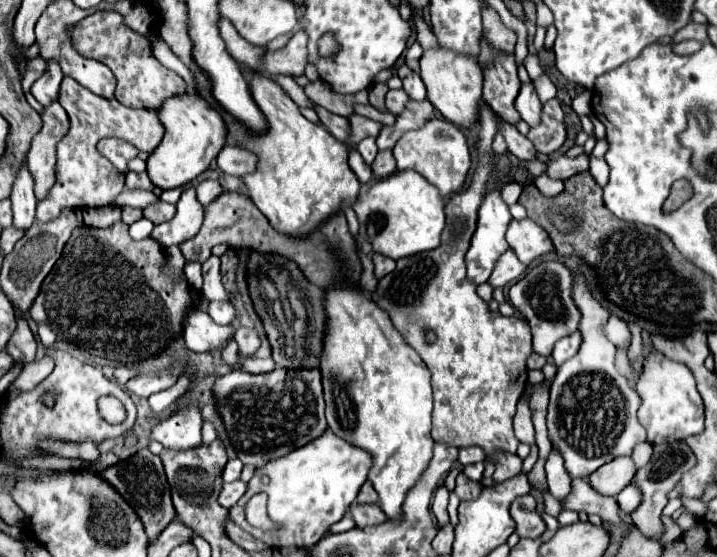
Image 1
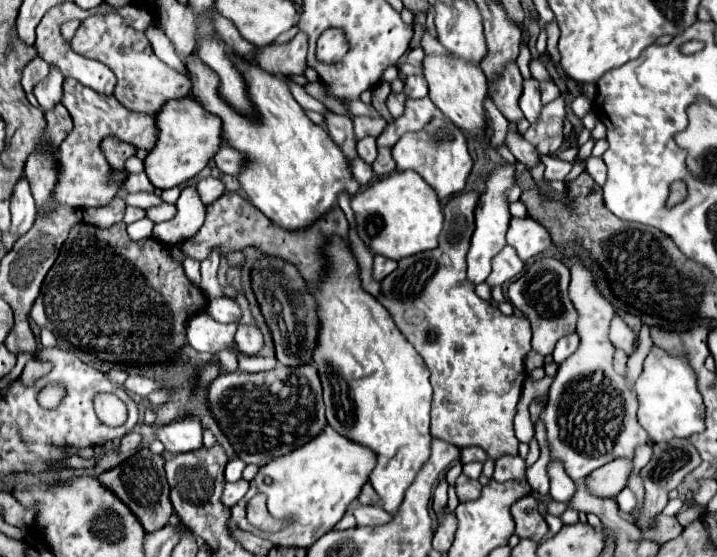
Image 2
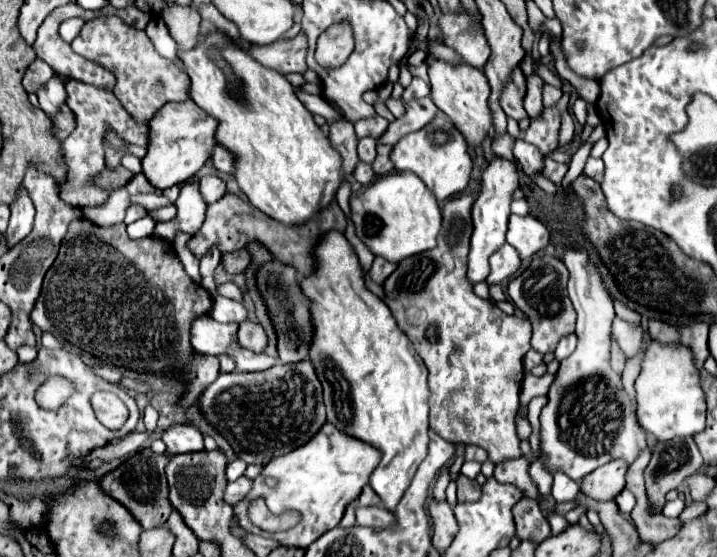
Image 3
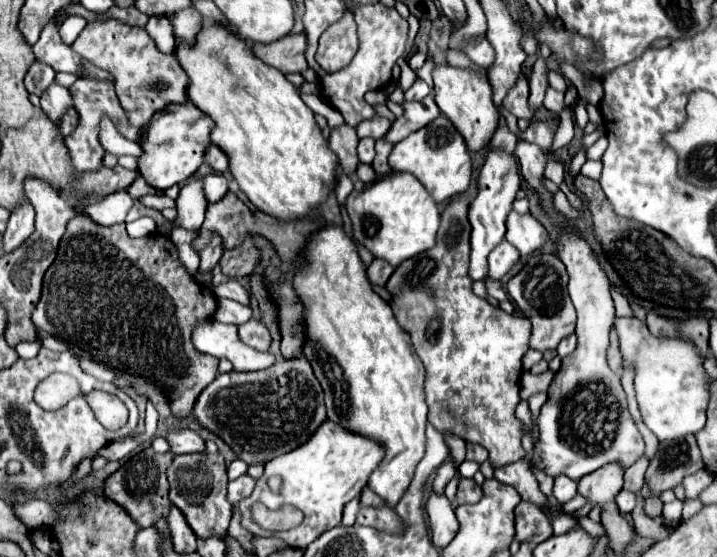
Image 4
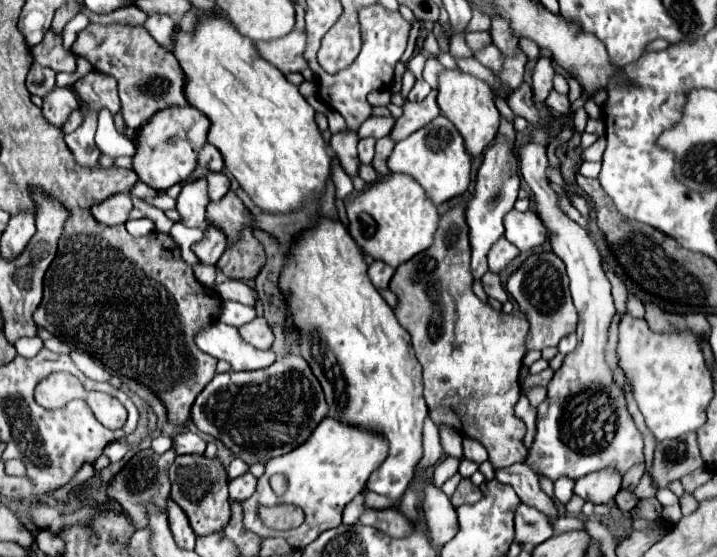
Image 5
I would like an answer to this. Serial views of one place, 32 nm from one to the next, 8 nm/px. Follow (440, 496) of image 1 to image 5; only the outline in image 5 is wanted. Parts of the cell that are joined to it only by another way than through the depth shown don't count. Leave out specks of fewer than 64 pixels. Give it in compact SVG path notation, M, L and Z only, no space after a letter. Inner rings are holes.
M446 456L444 460L440 460L438 466L434 468L434 478L432 478L432 482L434 482L436 486L442 486L452 474L458 472L458 464L460 464L460 458L456 458L456 456Z

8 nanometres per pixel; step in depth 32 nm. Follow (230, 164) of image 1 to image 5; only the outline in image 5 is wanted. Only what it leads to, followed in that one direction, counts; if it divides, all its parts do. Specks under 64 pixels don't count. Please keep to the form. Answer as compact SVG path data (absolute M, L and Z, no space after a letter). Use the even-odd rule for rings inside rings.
M204 144L198 152L198 168L210 170L210 172L222 172L224 170L224 160L220 152L212 144Z

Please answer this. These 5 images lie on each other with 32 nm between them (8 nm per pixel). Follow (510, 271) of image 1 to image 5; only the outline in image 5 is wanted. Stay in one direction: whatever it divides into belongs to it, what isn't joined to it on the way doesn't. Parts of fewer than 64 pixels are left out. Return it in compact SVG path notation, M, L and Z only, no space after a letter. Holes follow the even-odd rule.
M502 236L496 244L492 244L492 248L490 248L490 252L488 252L490 270L498 274L498 272L500 272L512 258L516 258L516 256L518 256L518 248Z

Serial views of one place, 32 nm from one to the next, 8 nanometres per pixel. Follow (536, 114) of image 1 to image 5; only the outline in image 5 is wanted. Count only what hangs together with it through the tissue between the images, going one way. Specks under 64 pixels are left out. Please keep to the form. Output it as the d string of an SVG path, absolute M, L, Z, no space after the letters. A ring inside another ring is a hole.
M540 58L536 62L536 68L532 72L532 90L534 90L536 102L544 102L548 98L548 94L552 92L554 74L556 74L556 70L552 66L552 58Z

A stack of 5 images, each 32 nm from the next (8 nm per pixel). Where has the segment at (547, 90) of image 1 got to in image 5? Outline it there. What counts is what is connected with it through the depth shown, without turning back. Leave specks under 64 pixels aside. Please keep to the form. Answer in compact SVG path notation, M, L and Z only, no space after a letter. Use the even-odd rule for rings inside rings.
M550 92L548 100L546 100L546 106L548 106L552 112L556 112L558 116L572 112L572 104L570 104L568 96L562 96L562 94L558 94L558 92Z

